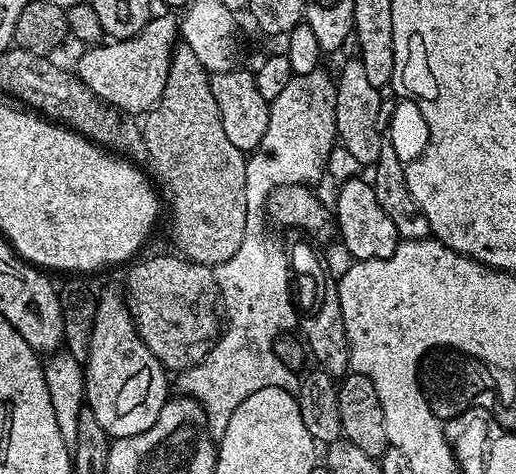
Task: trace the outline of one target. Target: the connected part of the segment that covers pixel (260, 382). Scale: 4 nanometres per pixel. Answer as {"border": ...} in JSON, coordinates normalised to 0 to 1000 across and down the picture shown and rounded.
{"border":[[[620,146],[589,158],[566,158],[552,188],[537,198],[521,217],[521,272],[514,272],[514,289],[506,289],[500,310],[479,327],[475,348],[475,500],[467,500],[467,517],[459,534],[444,542],[444,551],[426,555],[415,565],[417,591],[424,603],[428,648],[436,658],[436,688],[411,728],[409,741],[378,774],[364,783],[345,785],[347,816],[357,835],[380,842],[401,876],[401,905],[411,920],[422,922],[436,914],[436,897],[444,897],[444,880],[452,880],[452,863],[475,846],[498,821],[516,816],[548,816],[566,829],[578,827],[583,800],[566,776],[554,774],[545,762],[537,738],[537,717],[547,690],[574,688],[576,656],[564,641],[564,580],[556,574],[556,538],[537,506],[525,504],[517,489],[521,456],[517,420],[539,395],[558,395],[570,386],[609,388],[609,378],[626,369],[634,342],[641,335],[641,316],[653,310],[649,283],[649,167],[634,160],[632,148]]]}

